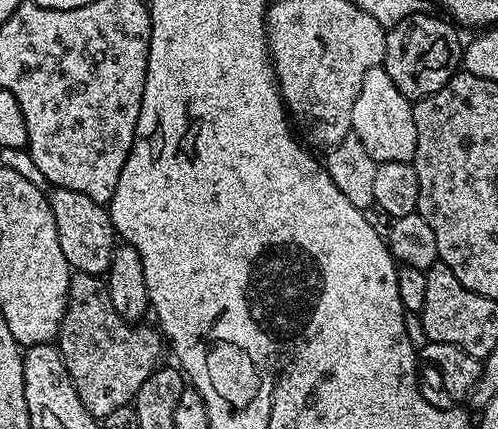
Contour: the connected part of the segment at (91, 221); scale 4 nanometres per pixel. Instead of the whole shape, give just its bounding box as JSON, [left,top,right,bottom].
[49,187,116,275]

